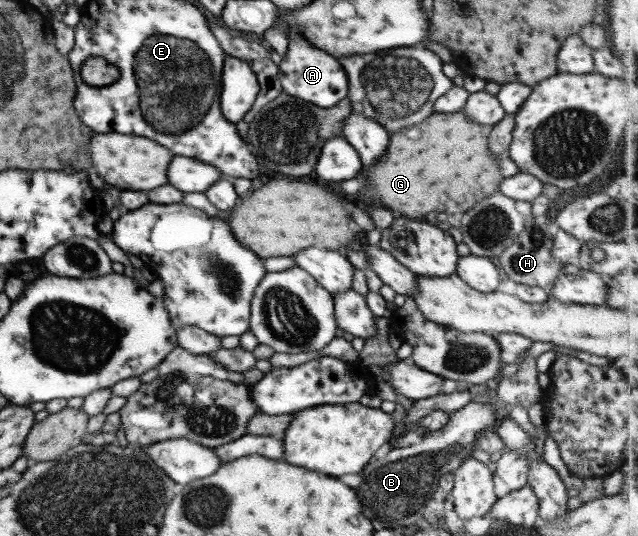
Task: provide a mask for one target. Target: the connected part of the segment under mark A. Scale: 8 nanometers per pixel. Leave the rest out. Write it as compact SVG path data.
M289 32L287 39L289 41L287 52L278 65L277 79L282 91L286 95L304 100L319 108L335 106L346 96L348 89L348 79L339 61L335 57L310 46L305 40L301 39L301 36L294 33Z

